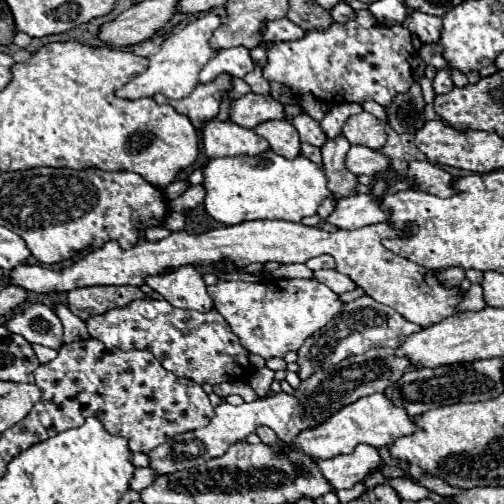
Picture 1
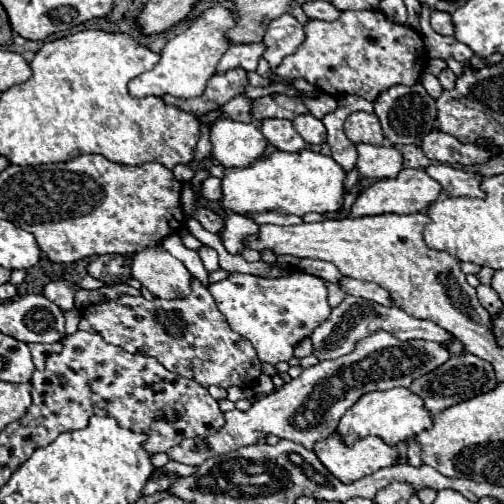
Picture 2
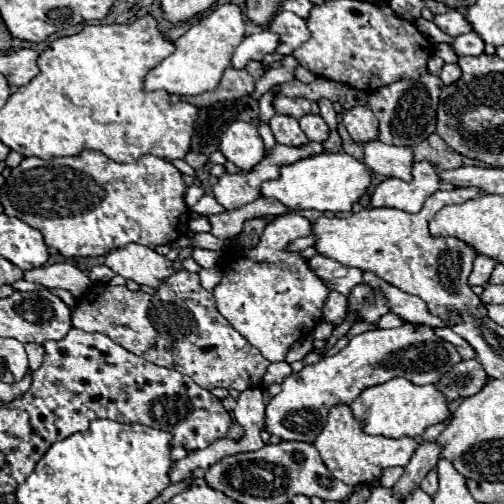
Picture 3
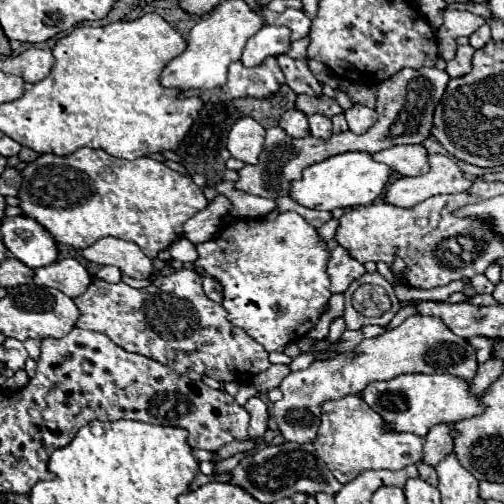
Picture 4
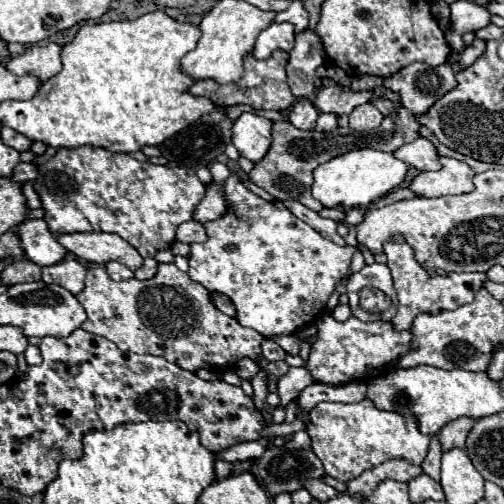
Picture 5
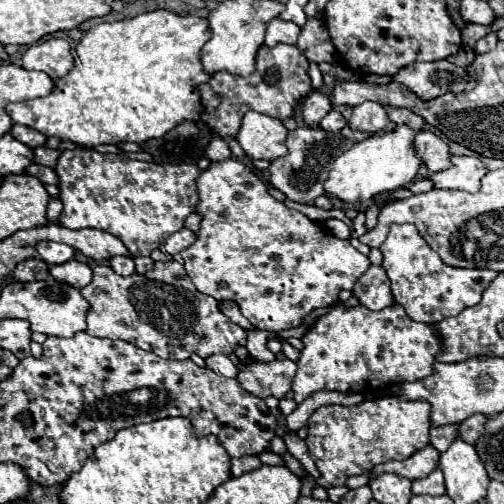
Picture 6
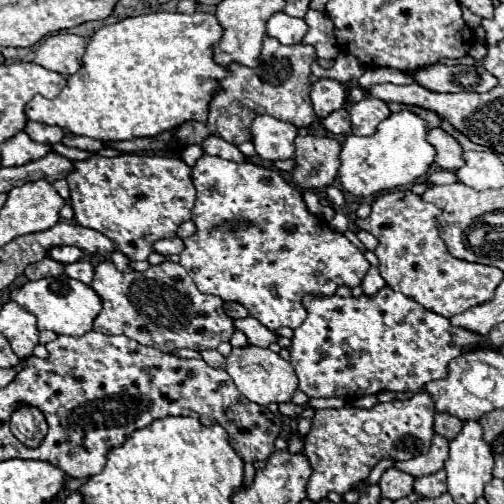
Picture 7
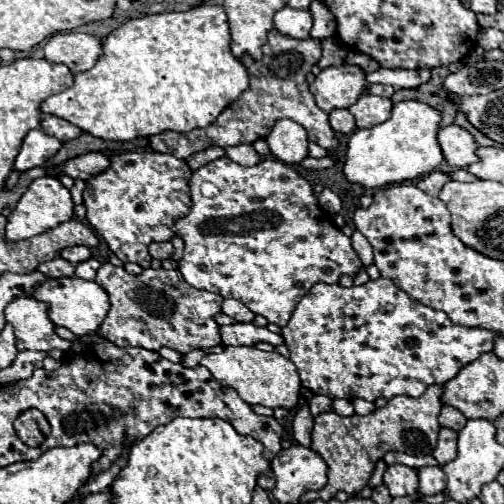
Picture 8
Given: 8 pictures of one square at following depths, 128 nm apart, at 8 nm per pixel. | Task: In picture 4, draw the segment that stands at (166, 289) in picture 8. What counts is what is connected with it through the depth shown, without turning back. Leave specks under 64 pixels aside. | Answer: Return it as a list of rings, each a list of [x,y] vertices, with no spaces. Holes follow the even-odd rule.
[[[184,268],[174,272],[172,294],[162,288],[166,280],[164,276],[156,278],[150,290],[136,290],[124,282],[108,284],[104,280],[92,280],[84,296],[74,298],[80,310],[76,326],[102,332],[124,350],[166,364],[196,382],[208,376],[218,382],[248,384],[256,374],[270,368],[268,352],[242,328],[232,326],[224,308],[204,294],[196,270]]]

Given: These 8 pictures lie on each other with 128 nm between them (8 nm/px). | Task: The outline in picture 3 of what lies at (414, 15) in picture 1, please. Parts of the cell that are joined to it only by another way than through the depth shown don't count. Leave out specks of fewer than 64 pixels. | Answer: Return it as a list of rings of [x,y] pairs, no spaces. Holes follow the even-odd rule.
[[[450,10],[446,14],[434,14],[434,24],[446,32],[448,36],[460,36],[460,34],[466,34],[470,32],[468,28],[468,22],[464,20],[464,16],[456,10]]]

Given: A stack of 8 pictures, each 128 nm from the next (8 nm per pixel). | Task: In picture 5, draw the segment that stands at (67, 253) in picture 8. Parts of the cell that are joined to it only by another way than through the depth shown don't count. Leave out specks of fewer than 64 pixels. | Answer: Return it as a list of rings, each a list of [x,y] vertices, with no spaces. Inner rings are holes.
[[[24,220],[16,226],[16,234],[24,256],[38,266],[58,264],[66,254],[66,248],[56,240],[44,220]]]

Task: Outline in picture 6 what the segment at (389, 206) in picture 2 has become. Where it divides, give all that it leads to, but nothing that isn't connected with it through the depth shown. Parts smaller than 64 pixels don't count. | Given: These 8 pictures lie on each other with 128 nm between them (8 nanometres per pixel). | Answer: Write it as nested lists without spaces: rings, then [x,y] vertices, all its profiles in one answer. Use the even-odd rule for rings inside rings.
[[[450,156],[450,162],[452,162],[452,166],[448,170],[428,176],[428,180],[434,182],[434,188],[478,192],[480,178],[486,172],[480,158],[476,158],[476,156]]]

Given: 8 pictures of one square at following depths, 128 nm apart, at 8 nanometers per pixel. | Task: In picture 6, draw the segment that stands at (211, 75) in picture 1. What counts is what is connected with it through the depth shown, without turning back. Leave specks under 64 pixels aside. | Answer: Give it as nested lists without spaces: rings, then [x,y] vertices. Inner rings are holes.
[[[274,18],[274,20],[268,24],[264,44],[266,44],[268,48],[272,48],[272,46],[276,46],[276,44],[280,44],[280,42],[282,42],[282,44],[296,44],[298,34],[300,34],[300,26],[298,26],[298,24],[292,24],[292,22]]]

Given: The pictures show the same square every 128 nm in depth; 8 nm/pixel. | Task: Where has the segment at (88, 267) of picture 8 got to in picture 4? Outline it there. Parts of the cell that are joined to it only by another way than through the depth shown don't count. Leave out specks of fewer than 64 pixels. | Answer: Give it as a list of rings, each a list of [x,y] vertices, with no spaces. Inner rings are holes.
[[[66,258],[66,260],[52,262],[48,266],[36,268],[32,282],[38,286],[56,288],[66,296],[76,298],[86,292],[86,288],[92,282],[92,276],[86,272],[86,268],[78,260]]]

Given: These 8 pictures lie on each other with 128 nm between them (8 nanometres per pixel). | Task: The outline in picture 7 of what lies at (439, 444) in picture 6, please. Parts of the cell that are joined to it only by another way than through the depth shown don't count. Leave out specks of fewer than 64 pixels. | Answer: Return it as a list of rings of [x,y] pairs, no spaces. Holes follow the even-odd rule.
[[[436,414],[434,416],[434,432],[446,440],[452,440],[458,436],[458,432],[462,430],[462,420],[448,416],[448,414]]]

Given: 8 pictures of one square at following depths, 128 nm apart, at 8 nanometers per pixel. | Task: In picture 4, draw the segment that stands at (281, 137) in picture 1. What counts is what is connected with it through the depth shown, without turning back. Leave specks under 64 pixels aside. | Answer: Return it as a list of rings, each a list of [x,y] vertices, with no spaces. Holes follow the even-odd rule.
[[[288,110],[280,116],[280,122],[278,126],[292,138],[304,138],[308,136],[308,120],[306,120],[306,114],[300,112],[300,110]]]

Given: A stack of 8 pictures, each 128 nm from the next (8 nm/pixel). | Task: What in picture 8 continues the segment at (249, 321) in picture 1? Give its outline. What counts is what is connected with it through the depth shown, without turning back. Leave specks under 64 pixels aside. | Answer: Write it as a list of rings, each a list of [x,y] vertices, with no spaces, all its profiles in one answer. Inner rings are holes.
[[[222,156],[194,170],[188,184],[194,204],[188,216],[176,220],[174,232],[184,240],[180,272],[184,280],[198,290],[214,292],[222,298],[236,298],[268,322],[286,326],[300,298],[316,282],[336,284],[342,274],[356,276],[362,268],[350,238],[320,210],[312,184],[280,160],[262,160],[256,166],[240,166]],[[202,182],[212,182],[218,188],[218,194],[204,198],[200,192]]]

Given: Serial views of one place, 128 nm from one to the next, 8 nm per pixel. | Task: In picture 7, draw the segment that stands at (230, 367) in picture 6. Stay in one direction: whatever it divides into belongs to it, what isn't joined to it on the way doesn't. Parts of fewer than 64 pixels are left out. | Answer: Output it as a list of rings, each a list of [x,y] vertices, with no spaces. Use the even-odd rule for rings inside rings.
[[[204,350],[202,352],[202,358],[204,358],[204,362],[208,364],[208,366],[212,366],[212,368],[226,368],[226,358],[218,352],[218,350]]]

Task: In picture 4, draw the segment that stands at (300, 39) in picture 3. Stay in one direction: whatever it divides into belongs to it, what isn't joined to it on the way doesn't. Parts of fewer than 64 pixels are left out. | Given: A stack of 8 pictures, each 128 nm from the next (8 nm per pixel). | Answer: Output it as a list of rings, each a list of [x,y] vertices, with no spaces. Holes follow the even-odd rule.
[[[288,8],[276,18],[276,26],[288,26],[292,30],[290,40],[300,40],[310,32],[310,18],[296,8]]]

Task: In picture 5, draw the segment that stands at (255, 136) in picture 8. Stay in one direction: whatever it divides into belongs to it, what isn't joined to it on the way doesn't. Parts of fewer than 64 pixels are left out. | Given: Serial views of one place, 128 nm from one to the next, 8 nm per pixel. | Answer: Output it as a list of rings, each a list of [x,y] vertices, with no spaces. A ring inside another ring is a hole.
[[[272,52],[272,56],[266,60],[252,60],[252,54],[248,54],[244,58],[244,76],[238,82],[220,86],[220,84],[212,84],[212,80],[202,80],[202,82],[194,82],[194,86],[190,88],[190,94],[206,96],[214,104],[220,104],[220,106],[246,104],[246,106],[260,108],[260,110],[286,110],[292,106],[294,96],[286,84],[284,56],[288,56],[288,54],[286,52]]]

